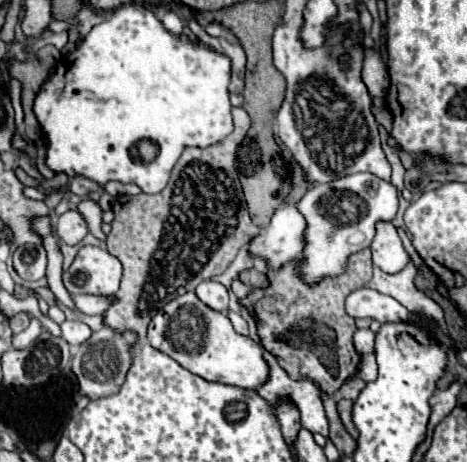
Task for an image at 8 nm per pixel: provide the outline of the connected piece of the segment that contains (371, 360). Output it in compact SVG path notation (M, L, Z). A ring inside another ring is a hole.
M364 354L362 356L356 376L360 376L364 382L372 382L374 378L378 378L378 364L376 364L374 354Z

